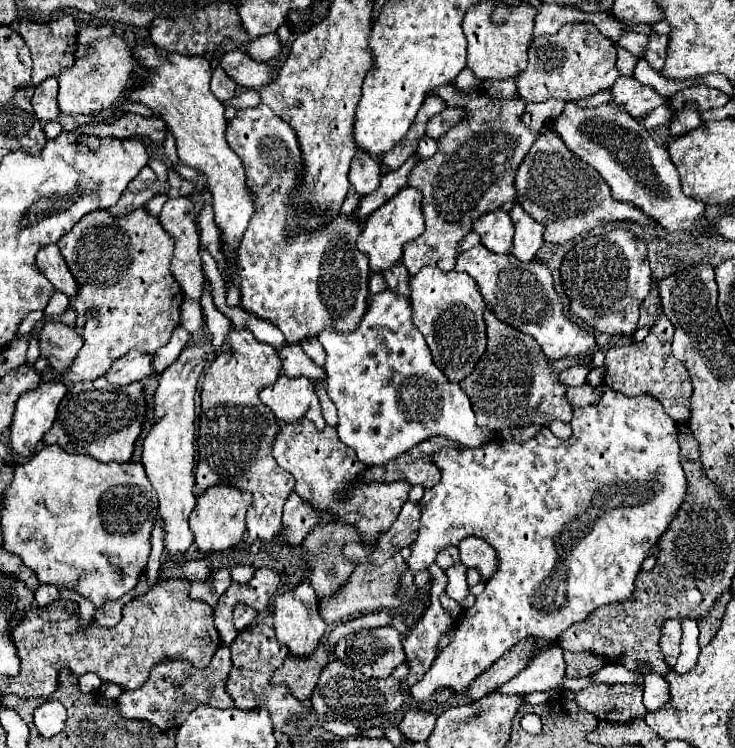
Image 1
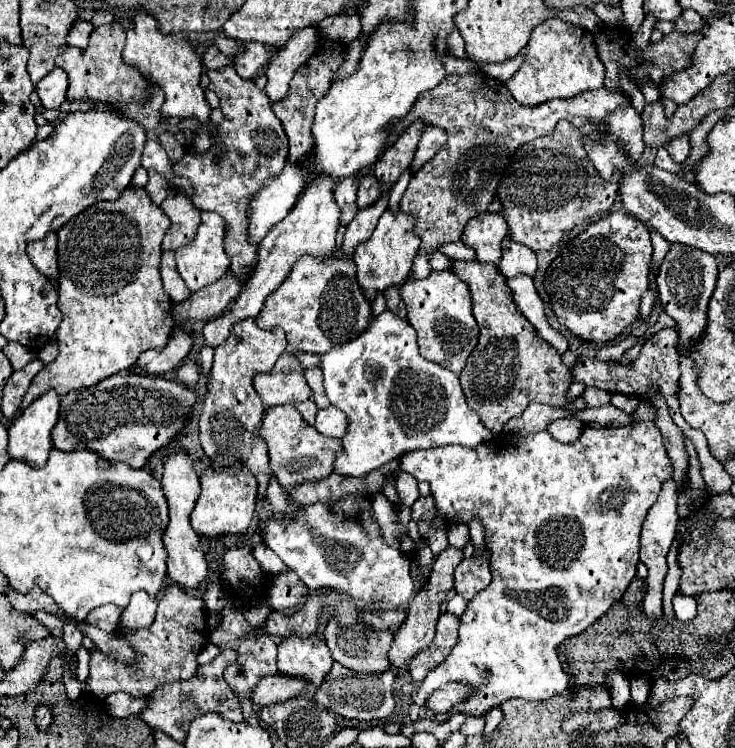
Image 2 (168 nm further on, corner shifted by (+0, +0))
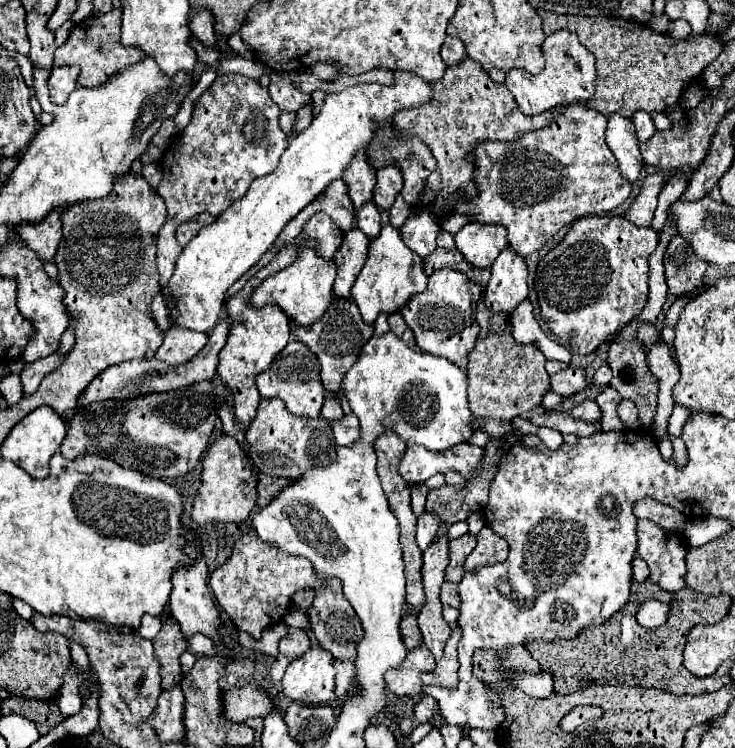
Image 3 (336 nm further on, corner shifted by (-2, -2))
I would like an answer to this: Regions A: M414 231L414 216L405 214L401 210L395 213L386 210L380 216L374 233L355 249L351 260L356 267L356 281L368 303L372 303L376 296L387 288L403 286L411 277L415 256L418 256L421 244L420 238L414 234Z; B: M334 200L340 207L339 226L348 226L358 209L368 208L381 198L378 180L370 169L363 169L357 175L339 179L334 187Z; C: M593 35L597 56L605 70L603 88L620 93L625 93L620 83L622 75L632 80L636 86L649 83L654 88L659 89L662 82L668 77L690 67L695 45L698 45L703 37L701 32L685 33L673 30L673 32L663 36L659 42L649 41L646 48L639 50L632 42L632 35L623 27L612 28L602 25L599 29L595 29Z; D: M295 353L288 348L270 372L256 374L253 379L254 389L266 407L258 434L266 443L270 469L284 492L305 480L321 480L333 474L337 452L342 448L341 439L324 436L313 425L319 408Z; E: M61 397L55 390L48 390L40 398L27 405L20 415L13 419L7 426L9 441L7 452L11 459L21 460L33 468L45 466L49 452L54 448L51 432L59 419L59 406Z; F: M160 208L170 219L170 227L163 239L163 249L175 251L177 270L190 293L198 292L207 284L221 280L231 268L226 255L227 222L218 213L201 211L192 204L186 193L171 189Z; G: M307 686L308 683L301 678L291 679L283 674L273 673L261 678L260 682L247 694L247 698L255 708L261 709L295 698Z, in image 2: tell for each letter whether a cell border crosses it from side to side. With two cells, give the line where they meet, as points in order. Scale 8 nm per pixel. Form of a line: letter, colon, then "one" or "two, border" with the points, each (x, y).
A: one
B: two, border (370, 172), (365, 173), (358, 180), (356, 192), (356, 205), (358, 208)
C: one
D: two, border (266, 408), (289, 403), (312, 425)
E: one
F: two, border (201, 211), (200, 222), (197, 225), (193, 239), (181, 245), (176, 251)
G: one

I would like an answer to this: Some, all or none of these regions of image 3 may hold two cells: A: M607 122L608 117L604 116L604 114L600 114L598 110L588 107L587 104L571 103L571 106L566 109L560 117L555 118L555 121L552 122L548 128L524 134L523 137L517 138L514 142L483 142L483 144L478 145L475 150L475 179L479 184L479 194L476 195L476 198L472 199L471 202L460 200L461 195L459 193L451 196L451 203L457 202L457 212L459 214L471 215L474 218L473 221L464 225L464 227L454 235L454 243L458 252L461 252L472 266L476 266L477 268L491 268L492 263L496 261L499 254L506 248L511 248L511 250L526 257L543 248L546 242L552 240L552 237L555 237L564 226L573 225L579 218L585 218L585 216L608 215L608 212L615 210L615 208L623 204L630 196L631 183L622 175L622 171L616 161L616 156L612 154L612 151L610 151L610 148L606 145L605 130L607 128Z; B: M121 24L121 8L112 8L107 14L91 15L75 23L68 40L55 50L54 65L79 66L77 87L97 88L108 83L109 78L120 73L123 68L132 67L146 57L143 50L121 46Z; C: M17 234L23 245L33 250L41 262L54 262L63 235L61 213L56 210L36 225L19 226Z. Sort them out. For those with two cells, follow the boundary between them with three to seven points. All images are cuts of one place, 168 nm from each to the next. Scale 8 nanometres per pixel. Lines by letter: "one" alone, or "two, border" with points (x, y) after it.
A: two, border (473, 220), (503, 225), (509, 247)
B: one
C: one

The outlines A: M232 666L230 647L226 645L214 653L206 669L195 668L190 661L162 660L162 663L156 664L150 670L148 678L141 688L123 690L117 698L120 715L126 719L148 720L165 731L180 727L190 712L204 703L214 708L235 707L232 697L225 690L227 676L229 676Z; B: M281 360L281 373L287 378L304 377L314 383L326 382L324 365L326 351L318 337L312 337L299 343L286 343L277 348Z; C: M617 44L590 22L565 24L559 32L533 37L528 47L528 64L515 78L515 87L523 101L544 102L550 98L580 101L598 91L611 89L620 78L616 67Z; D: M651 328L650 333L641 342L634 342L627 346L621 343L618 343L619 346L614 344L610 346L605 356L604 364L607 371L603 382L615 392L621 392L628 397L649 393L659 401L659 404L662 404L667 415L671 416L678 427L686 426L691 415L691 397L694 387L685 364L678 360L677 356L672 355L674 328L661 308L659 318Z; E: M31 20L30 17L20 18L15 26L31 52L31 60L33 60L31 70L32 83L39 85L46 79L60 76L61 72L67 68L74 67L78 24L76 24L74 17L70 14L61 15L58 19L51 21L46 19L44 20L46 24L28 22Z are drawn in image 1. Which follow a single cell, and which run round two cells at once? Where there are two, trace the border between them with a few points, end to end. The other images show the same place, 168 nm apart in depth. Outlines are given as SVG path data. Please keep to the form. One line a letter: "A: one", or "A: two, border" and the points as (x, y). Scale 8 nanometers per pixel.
A: one
B: two, border (299, 343), (301, 349), (322, 367)
C: one
D: one
E: one

